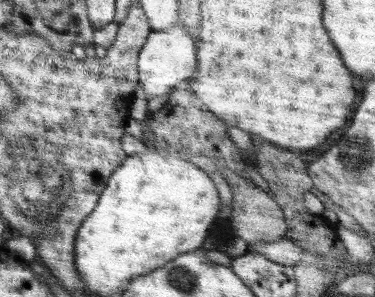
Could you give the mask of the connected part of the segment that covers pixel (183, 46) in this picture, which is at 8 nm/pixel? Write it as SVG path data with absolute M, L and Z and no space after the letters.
M181 22L166 30L151 31L146 43L140 49L137 64L139 83L147 98L169 95L179 83L195 75L198 60L194 44L193 38L185 29L185 24Z

